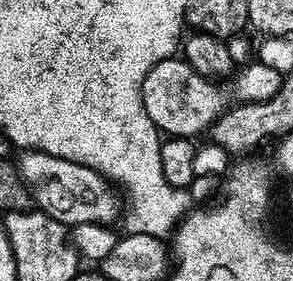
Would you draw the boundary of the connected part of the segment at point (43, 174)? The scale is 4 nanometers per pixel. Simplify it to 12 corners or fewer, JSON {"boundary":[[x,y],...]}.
{"boundary":[[37,150],[16,167],[41,213],[70,228],[119,217],[100,173]]}

